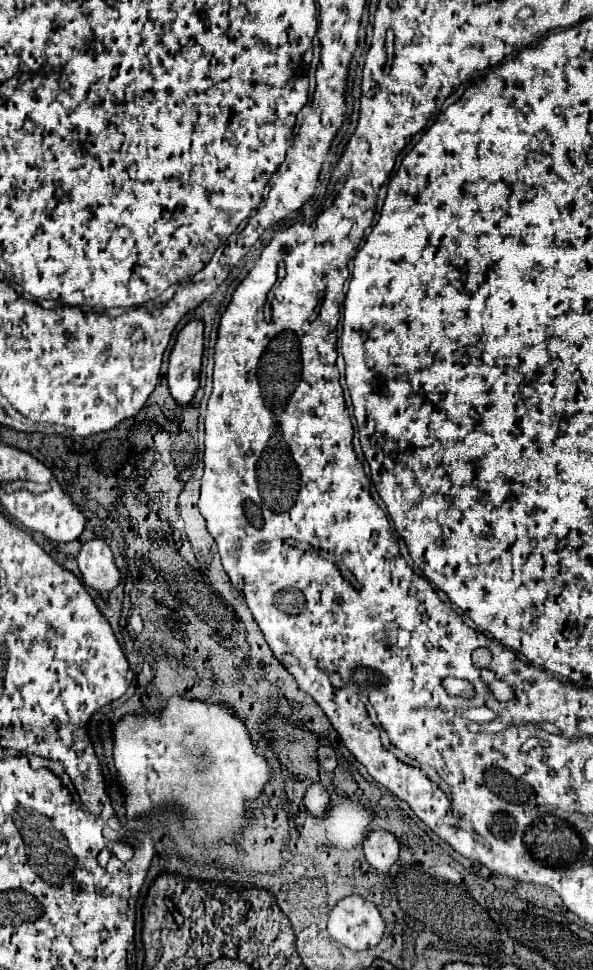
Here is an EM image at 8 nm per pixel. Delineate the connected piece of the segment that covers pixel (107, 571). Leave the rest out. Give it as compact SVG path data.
M100 537L82 545L78 553L78 567L84 583L96 591L112 591L122 579L108 543Z

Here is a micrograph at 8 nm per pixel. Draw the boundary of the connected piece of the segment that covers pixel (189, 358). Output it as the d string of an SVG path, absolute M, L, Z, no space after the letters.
M198 319L186 323L178 333L172 353L170 367L166 373L168 389L178 407L188 407L194 393L200 387L200 361L204 347L204 325Z

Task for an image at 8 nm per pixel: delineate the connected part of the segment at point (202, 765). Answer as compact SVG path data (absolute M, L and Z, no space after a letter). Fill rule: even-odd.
M172 697L160 715L142 713L114 723L114 761L126 791L128 817L138 817L140 813L150 811L152 805L160 803L184 805L184 825L198 845L222 841L226 835L240 837L250 821L244 807L246 799L254 799L270 781L268 761L254 753L254 745L244 723L234 717L228 707L188 701L184 697Z

